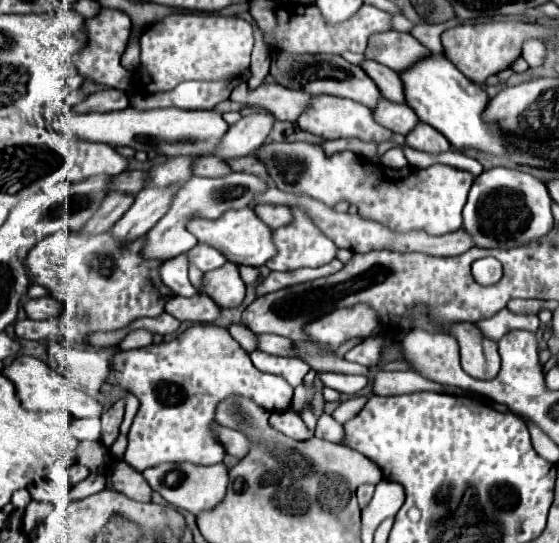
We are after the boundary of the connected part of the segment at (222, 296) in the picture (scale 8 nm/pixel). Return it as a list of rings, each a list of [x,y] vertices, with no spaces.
[[[226,262],[222,268],[204,274],[202,292],[220,308],[236,308],[244,300],[246,286],[238,274],[238,266]]]

